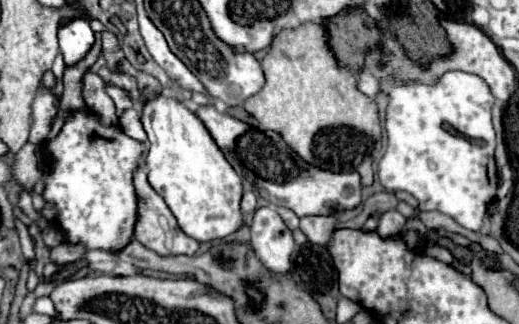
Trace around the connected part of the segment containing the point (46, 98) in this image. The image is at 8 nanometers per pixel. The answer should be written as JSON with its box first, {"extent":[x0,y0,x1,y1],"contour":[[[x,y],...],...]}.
{"extent":[29,89,57,147],"contour":[[[39,89],[33,101],[33,125],[31,125],[31,135],[29,141],[37,147],[43,145],[43,141],[49,135],[51,129],[51,119],[55,117],[57,107],[55,107],[55,97],[49,93],[49,89]]]}

